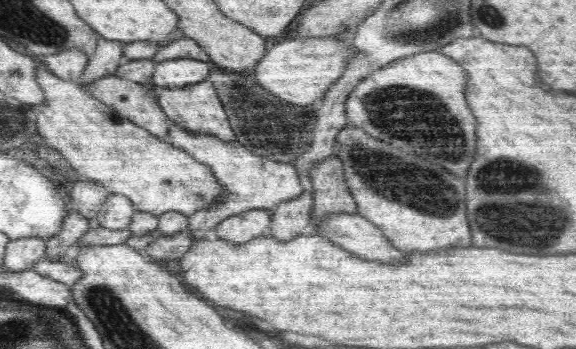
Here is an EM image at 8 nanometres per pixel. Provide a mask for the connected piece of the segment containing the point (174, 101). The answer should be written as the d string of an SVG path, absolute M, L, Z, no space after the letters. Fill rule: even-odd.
M205 79L199 83L186 85L181 89L165 87L165 89L160 88L159 91L161 94L158 95L158 103L177 126L181 126L193 134L211 134L223 141L236 141L226 111L218 98L214 85L209 80Z

